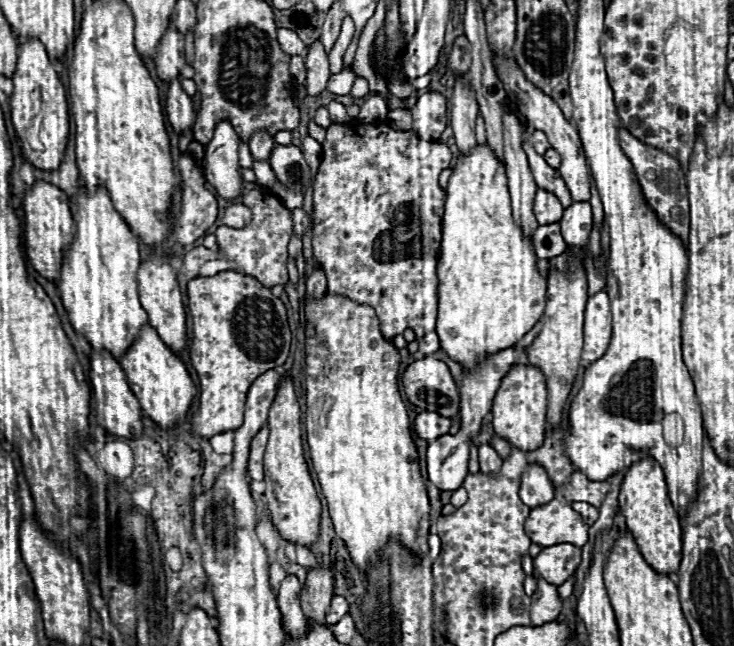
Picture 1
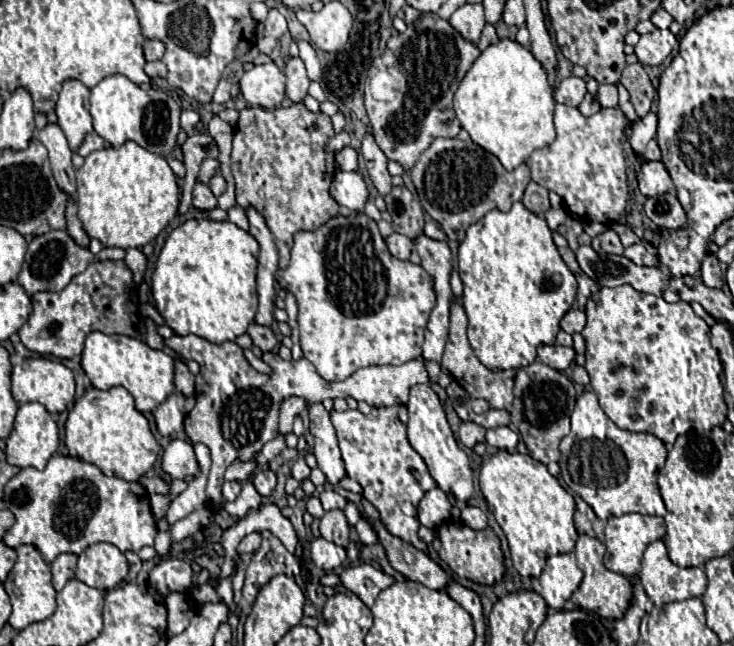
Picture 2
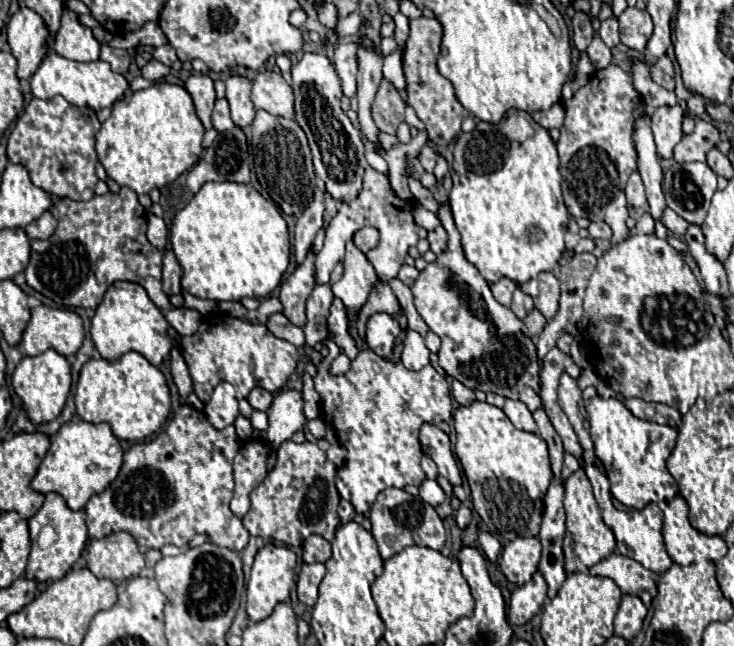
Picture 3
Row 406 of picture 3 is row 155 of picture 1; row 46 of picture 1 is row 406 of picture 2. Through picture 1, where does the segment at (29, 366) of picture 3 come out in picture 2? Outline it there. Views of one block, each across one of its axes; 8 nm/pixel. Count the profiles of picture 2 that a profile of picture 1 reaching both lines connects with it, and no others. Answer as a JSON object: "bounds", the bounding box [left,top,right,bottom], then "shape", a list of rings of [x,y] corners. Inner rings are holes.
{"bounds":[6,402,58,468],"shape":[[[26,402],[18,408],[16,414],[16,422],[14,428],[10,432],[10,436],[6,438],[6,458],[8,464],[18,466],[18,468],[26,468],[26,466],[34,466],[34,468],[44,468],[48,458],[56,452],[58,448],[58,426],[52,420],[52,416],[48,414],[48,410],[40,404],[40,402]]]}

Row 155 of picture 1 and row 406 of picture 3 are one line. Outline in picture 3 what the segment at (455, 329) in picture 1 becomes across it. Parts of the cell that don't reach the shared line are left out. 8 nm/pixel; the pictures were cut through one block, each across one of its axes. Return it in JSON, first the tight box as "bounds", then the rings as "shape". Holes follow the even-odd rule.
{"bounds":[454,402,552,540],"shape":[[[472,402],[470,406],[460,406],[454,414],[454,428],[456,428],[456,454],[460,458],[460,464],[472,490],[474,510],[490,528],[490,534],[504,540],[514,540],[520,536],[536,538],[542,524],[544,492],[552,482],[548,448],[544,440],[532,432],[516,430],[512,422],[506,418],[506,414],[488,402]]]}

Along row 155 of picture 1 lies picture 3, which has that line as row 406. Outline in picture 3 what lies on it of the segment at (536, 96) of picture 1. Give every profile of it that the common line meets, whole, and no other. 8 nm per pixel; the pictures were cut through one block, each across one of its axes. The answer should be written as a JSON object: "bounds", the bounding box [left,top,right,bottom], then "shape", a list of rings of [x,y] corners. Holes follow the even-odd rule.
{"bounds":[558,372,602,468],"shape":[[[566,372],[560,378],[560,386],[558,386],[558,404],[562,408],[562,412],[568,416],[570,424],[574,426],[574,432],[580,438],[580,444],[584,448],[584,458],[586,462],[596,462],[600,468],[602,464],[596,460],[594,452],[592,452],[592,440],[590,440],[590,424],[586,418],[586,410],[584,410],[584,400],[582,400],[582,392],[576,384],[576,380],[572,380]]]}

